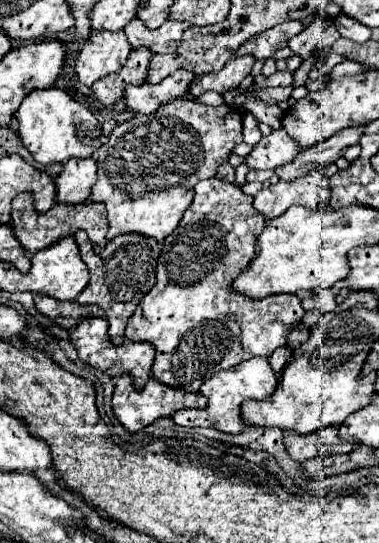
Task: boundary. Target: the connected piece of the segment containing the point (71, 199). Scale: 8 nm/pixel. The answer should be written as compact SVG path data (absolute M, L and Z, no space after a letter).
M70 159L64 171L54 179L56 201L64 205L82 205L90 197L90 189L96 183L94 159L82 159L82 163Z

